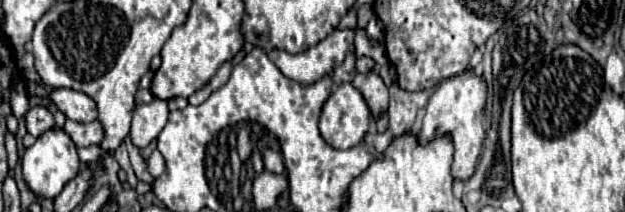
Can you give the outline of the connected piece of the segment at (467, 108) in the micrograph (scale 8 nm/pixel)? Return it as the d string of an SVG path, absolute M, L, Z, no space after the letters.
M464 70L462 74L442 80L428 100L424 124L420 130L420 140L432 140L436 132L452 132L456 148L452 176L456 180L468 180L474 174L484 142L484 126L482 126L484 106L486 106L486 82L472 70Z

